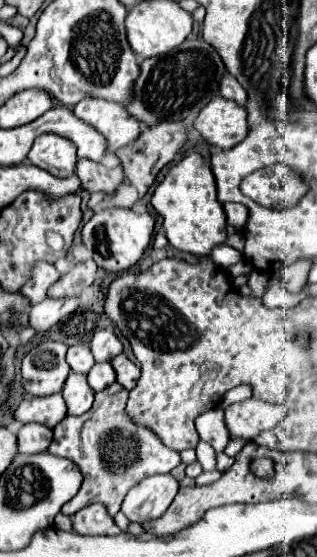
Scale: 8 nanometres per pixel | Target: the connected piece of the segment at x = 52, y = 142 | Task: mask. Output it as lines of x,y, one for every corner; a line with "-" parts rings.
44,133
34,141
28,159
32,161
32,165
48,171
58,179
70,177
78,163
74,143
52,133

